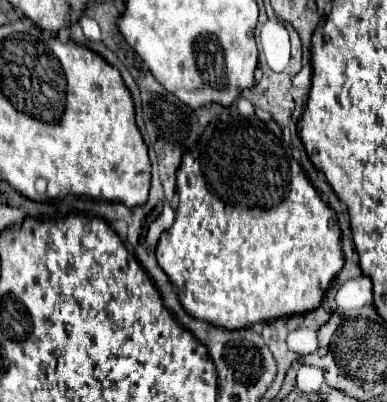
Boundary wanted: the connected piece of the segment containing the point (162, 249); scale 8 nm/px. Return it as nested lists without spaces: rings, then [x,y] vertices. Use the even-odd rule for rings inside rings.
[[[223,113],[215,125],[209,125],[207,131],[201,135],[199,145],[183,155],[181,167],[177,171],[177,195],[179,195],[179,207],[177,207],[177,217],[171,229],[167,229],[159,243],[157,243],[157,263],[159,267],[169,275],[169,281],[177,289],[177,295],[181,299],[181,305],[189,315],[213,323],[215,327],[225,327],[229,331],[235,329],[245,329],[255,323],[267,323],[271,319],[279,317],[289,317],[289,315],[305,315],[315,311],[321,305],[321,299],[331,285],[331,281],[337,277],[337,273],[343,269],[343,251],[341,251],[341,229],[339,223],[335,221],[335,211],[321,201],[309,179],[305,177],[301,165],[291,157],[291,151],[283,145],[281,139],[281,127],[271,121],[265,123],[257,115],[253,117],[243,117],[237,113]]]

